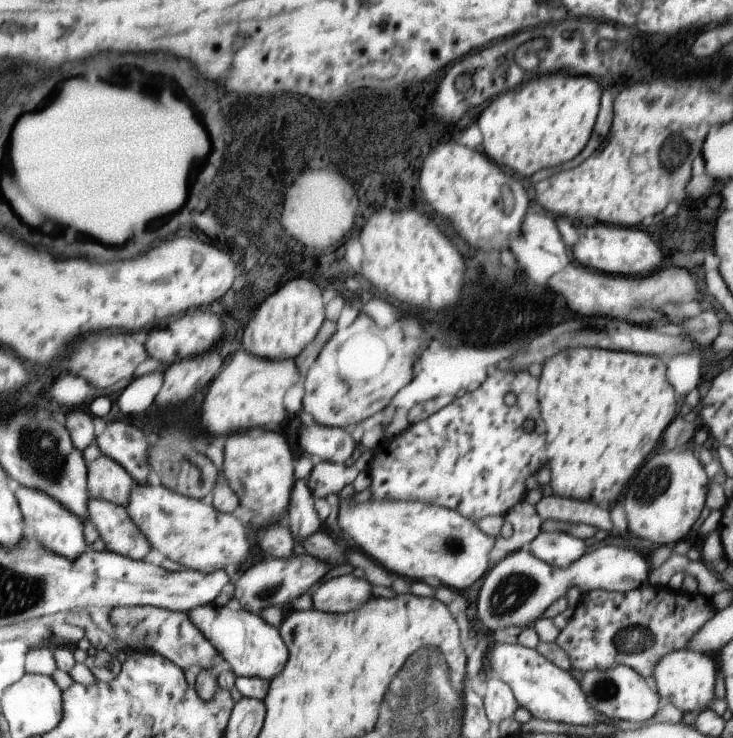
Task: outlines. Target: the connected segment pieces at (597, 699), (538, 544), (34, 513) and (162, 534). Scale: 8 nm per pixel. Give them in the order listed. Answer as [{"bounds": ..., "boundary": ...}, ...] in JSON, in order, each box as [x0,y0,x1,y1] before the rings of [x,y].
[{"bounds":[577,665,659,722],"boundary":[[[623,665],[607,670],[585,670],[577,680],[587,695],[588,702],[599,714],[607,718],[628,720],[629,722],[647,722],[659,708],[657,694],[645,684],[645,680],[632,668]]]},{"bounds":[526,531,585,568],"boundary":[[[540,531],[526,549],[549,566],[567,568],[585,552],[583,541],[560,531]]]},{"bounds":[16,485,90,560],"boundary":[[[19,485],[16,495],[20,499],[25,526],[29,529],[29,533],[32,534],[36,543],[44,543],[49,550],[53,550],[53,552],[57,552],[69,560],[77,560],[87,552],[90,546],[84,534],[85,520],[81,520],[77,514],[73,514],[67,506],[57,502],[57,498],[53,498],[45,490],[35,490],[33,486]]]},{"bounds":[126,483,253,573],"boundary":[[[162,483],[157,486],[136,484],[126,509],[151,548],[191,570],[213,573],[227,566],[237,568],[251,558],[253,544],[249,542],[247,526],[237,516],[219,512],[213,504],[183,496]]]}]

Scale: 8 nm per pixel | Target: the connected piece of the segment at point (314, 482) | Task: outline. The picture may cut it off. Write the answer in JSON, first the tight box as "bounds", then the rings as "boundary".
{"bounds":[306,449,372,498],"boundary":[[[372,449],[361,450],[360,456],[351,466],[320,461],[312,466],[306,481],[307,490],[313,495],[313,498],[325,498],[330,494],[337,494],[344,486],[352,484],[358,472],[367,470],[372,453]]]}

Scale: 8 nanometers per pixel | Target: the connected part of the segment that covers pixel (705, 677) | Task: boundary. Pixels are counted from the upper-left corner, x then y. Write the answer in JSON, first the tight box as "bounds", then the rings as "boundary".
{"bounds":[652,650,715,712],"boundary":[[[675,650],[661,658],[652,680],[665,703],[673,704],[682,712],[699,712],[699,709],[707,708],[707,704],[713,700],[715,664],[709,656],[703,656],[700,651]]]}

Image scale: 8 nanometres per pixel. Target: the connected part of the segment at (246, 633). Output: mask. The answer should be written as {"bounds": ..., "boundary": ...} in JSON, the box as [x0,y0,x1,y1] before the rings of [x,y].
{"bounds":[189,604,290,681],"boundary":[[[208,604],[193,608],[189,612],[189,618],[219,650],[237,677],[257,677],[269,681],[287,664],[290,652],[284,639],[280,637],[278,628],[269,626],[258,613],[245,610],[242,606],[235,608]]]}

